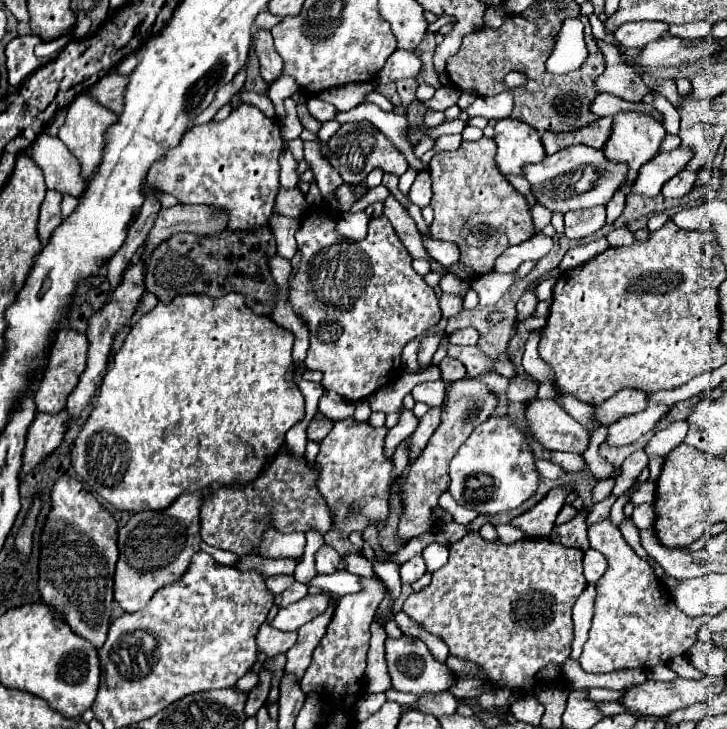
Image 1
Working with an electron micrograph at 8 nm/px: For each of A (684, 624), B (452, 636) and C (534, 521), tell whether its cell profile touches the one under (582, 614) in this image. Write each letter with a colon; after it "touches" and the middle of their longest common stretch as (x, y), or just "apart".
A: touches (590, 622)
B: touches (572, 620)
C: apart

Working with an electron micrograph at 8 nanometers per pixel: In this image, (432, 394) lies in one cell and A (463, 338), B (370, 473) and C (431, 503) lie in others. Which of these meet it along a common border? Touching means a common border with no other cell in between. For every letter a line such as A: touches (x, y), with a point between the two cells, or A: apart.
A: apart
B: apart
C: touches (444, 395)

